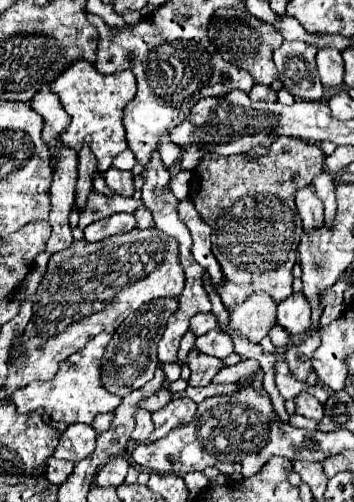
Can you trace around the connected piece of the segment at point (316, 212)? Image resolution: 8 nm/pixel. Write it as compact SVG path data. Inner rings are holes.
M306 186L306 188L298 190L296 208L300 212L300 218L302 218L302 224L304 224L304 232L314 232L314 230L318 230L322 226L324 204L314 194L312 186Z

